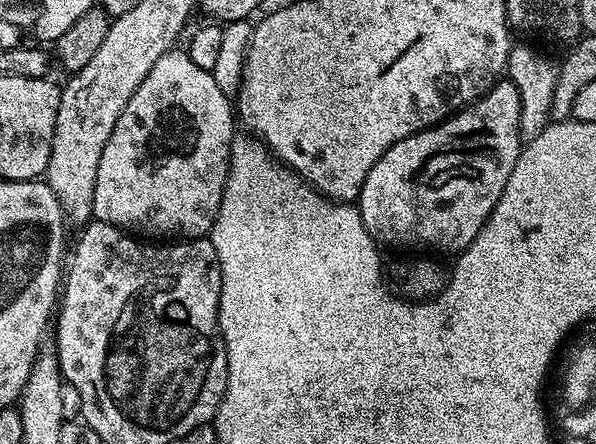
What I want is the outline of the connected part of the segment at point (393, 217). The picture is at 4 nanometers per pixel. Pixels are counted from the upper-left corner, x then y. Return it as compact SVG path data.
M501 80L487 94L483 94L478 101L464 107L462 110L457 110L452 117L444 119L436 126L427 126L424 130L414 132L410 136L406 136L406 140L398 140L398 144L394 144L389 148L382 156L382 160L378 160L378 164L374 164L374 168L370 168L370 176L366 176L366 180L362 184L358 209L368 229L368 235L375 238L377 243L383 245L385 242L388 246L405 246L408 250L416 250L412 252L431 252L433 255L459 255L460 251L475 240L478 232L484 227L485 222L492 214L492 209L498 204L498 200L506 188L506 180L510 180L510 172L514 172L514 164L518 160L522 149L519 134L519 108L518 88L515 87L512 81Z

